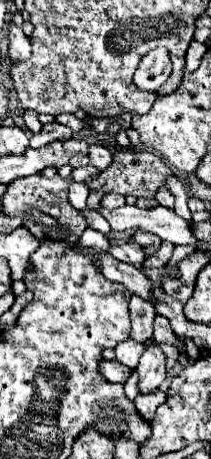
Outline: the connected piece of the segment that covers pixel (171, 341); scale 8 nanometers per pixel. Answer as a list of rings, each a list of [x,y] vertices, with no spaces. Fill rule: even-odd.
[[[156,315],[156,319],[154,319],[154,339],[156,339],[156,341],[164,341],[164,343],[168,343],[168,345],[184,345],[184,343],[174,335],[168,319],[166,319],[166,317],[160,317],[160,315]]]

